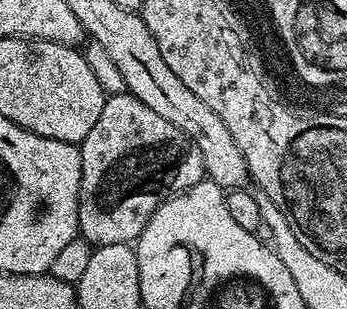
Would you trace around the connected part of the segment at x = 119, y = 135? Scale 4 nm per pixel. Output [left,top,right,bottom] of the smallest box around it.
[78,93,205,248]

